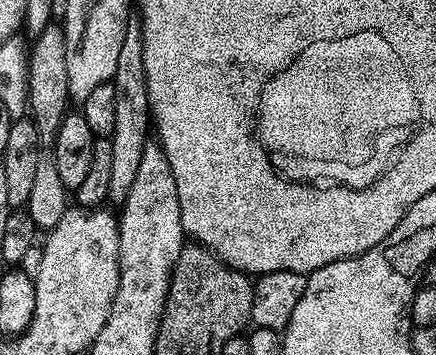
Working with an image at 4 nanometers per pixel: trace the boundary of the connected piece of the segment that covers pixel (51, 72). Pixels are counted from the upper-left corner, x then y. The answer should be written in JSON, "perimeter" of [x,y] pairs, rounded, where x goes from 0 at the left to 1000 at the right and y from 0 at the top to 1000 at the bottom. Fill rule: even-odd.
{"perimeter":[[[115,68],[73,110],[64,132],[67,169],[67,279],[64,330],[85,352],[85,386],[96,414],[119,414],[131,363],[161,307],[158,251],[154,248],[154,113],[149,76]]]}

